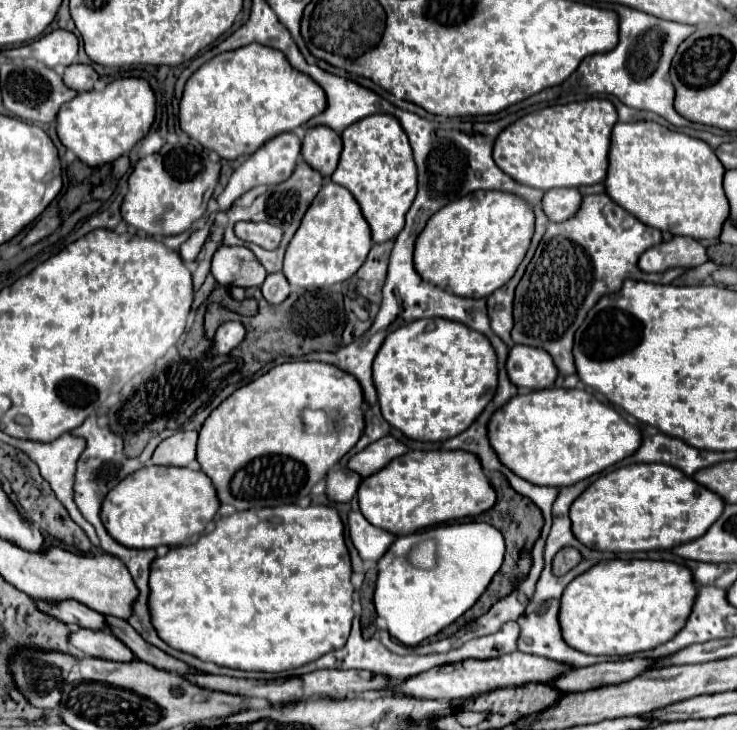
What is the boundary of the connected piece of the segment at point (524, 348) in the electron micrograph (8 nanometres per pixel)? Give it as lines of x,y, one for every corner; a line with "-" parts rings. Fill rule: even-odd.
514,345
510,349
506,369
514,385
530,389
548,389
558,377
558,367
552,357
544,349
528,345

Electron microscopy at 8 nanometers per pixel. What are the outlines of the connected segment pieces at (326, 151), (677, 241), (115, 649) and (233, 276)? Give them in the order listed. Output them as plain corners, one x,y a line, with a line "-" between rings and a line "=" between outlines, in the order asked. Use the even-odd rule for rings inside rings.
320,125
306,131
306,137
302,141
302,157
322,177
328,179
336,171
340,151
342,151
342,139
330,127
=
672,237
670,241
662,241
642,253
638,259
638,267
646,273
660,273
672,267
698,267
706,263
706,247
700,245
692,237
=
76,629
70,635
70,645
84,655
108,661
132,661
134,653
116,635
94,635
92,631
=
222,245
212,259
212,275
220,285
260,287
268,273
248,247

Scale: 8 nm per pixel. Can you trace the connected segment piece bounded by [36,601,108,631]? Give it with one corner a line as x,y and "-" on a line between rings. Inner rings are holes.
36,601
42,611
50,611
50,615
64,619
68,625
78,625
82,629
94,629
94,631
106,631
108,623
104,615
98,615
96,611
90,611
88,607
82,607
82,603
62,603
62,607
50,607
48,603

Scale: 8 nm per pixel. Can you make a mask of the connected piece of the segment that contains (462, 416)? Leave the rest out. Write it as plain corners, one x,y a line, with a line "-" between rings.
418,319
392,331
372,369
384,419
416,441
446,441
460,435
484,411
498,389
498,357
488,337
450,319

